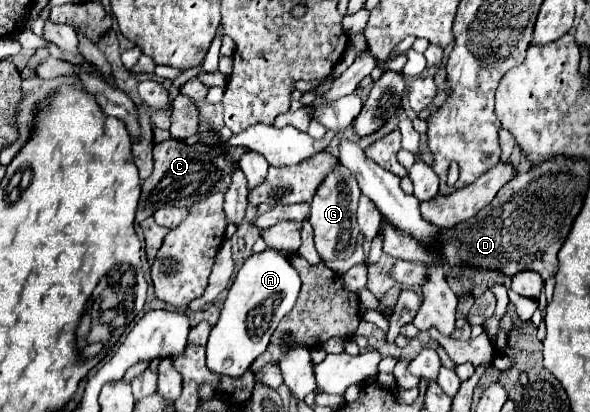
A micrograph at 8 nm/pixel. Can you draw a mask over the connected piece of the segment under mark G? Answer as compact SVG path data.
M337 162L337 168L333 168L333 172L329 172L329 176L321 182L311 202L309 222L315 230L315 248L321 260L337 260L337 258L345 260L355 252L357 236L359 236L359 228L355 220L359 196L361 196L361 190L357 186L355 176L341 162Z

